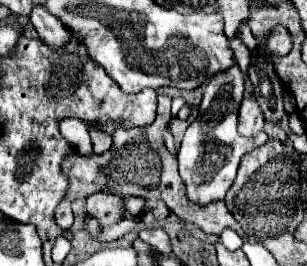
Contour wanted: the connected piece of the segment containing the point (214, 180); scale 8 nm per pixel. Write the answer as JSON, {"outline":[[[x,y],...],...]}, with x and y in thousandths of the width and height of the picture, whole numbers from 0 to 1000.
{"outline":[[[775,237],[704,274],[664,327],[664,365],[645,410],[638,455],[606,485],[586,568],[580,568],[580,628],[586,665],[606,688],[612,748],[632,763],[684,763],[730,748],[743,711],[762,688],[782,598],[821,560],[866,538],[860,492],[834,515],[788,515],[775,500],[775,410],[795,357],[795,274]]]}

